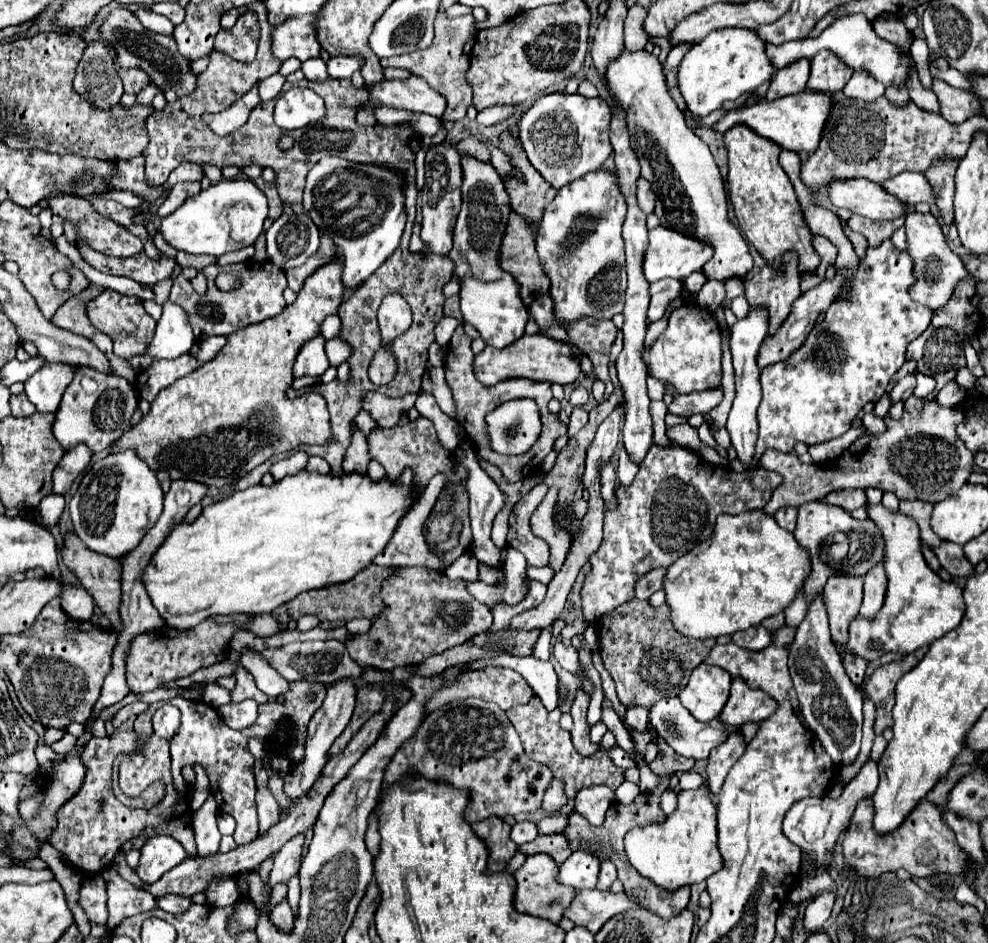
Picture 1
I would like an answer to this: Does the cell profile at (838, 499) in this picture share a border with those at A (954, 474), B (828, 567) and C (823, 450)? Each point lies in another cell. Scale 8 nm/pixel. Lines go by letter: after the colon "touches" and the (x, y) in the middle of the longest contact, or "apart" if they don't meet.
A: touches (842, 489)
B: touches (835, 505)
C: apart

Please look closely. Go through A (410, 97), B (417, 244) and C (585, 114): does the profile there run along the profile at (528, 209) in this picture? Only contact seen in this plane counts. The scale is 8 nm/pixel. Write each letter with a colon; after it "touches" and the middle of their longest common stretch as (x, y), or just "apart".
A: apart
B: apart
C: touches (532, 166)

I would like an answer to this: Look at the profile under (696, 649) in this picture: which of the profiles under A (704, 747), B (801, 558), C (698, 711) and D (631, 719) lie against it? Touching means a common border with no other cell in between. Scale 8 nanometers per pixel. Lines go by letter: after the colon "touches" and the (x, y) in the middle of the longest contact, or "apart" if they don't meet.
A: touches (662, 697)
B: touches (681, 632)
C: touches (689, 678)
D: touches (637, 705)

